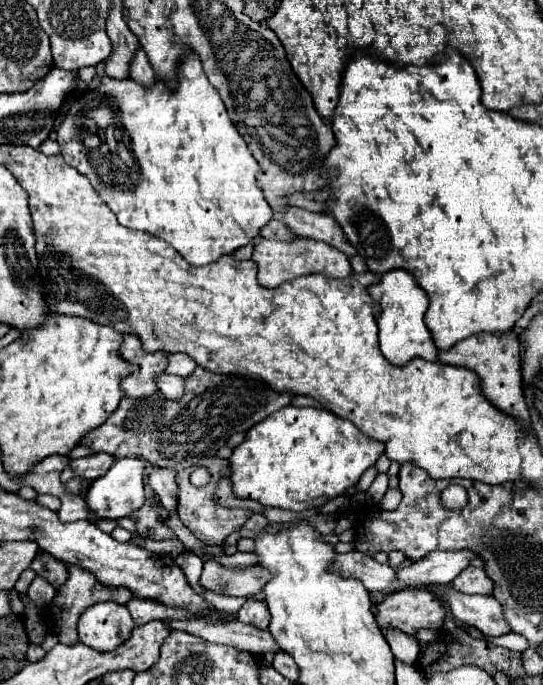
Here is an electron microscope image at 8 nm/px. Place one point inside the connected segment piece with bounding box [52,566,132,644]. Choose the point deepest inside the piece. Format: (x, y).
(81, 591)

